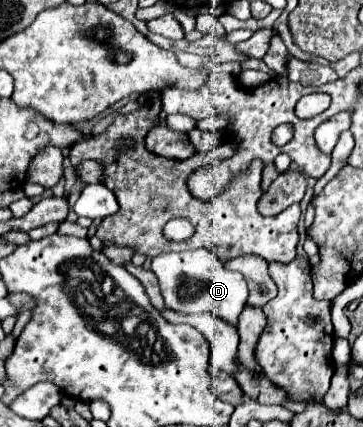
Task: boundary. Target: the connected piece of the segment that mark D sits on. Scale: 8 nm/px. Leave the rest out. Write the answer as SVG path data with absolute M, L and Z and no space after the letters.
M207 248L183 250L183 252L161 252L151 260L151 268L159 278L161 294L171 310L179 310L185 314L211 312L217 318L223 318L237 326L237 316L241 314L249 288L239 272L231 272L225 268L221 260L217 260Z

